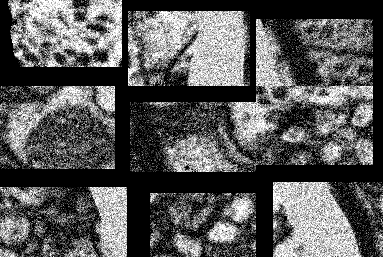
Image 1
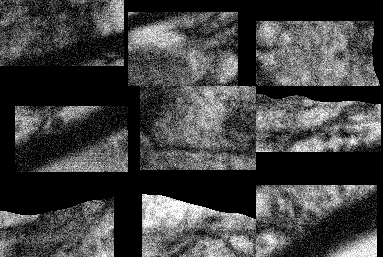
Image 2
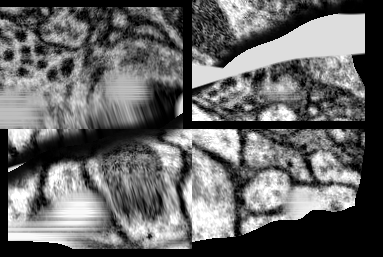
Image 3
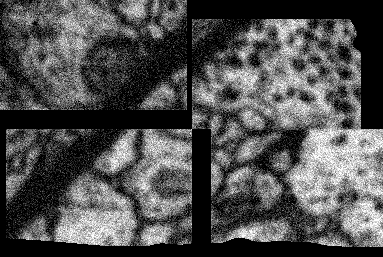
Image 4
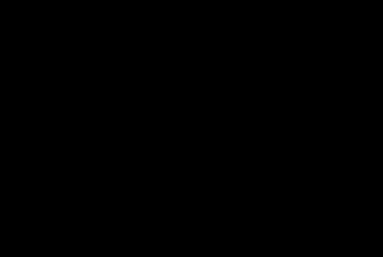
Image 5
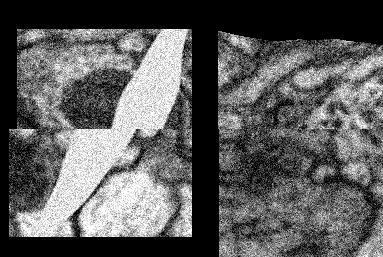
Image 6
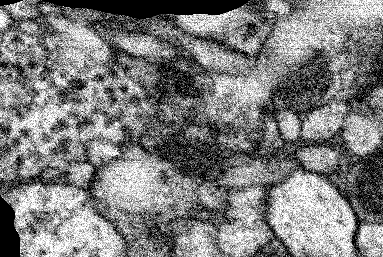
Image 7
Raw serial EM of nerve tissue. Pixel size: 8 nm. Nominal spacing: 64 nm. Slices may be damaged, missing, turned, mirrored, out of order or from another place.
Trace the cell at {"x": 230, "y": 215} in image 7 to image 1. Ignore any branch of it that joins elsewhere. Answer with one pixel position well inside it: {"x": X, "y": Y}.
{"x": 67, "y": 133}

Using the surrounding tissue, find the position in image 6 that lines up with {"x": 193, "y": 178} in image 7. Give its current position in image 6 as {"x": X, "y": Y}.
{"x": 258, "y": 193}

